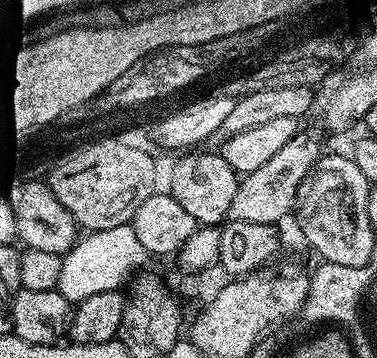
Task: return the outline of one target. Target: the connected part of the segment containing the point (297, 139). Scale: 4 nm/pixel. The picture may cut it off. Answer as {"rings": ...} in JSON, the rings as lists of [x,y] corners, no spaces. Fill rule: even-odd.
{"rings":[[[304,129],[297,130],[296,136],[290,141],[286,141],[286,145],[282,145],[279,153],[274,153],[274,157],[270,157],[270,161],[266,161],[266,165],[262,165],[262,169],[258,169],[252,175],[243,176],[242,182],[236,188],[234,205],[230,212],[231,218],[279,224],[279,219],[287,211],[289,214],[295,208],[296,194],[301,181],[312,174],[321,158],[319,137],[307,135]]]}

